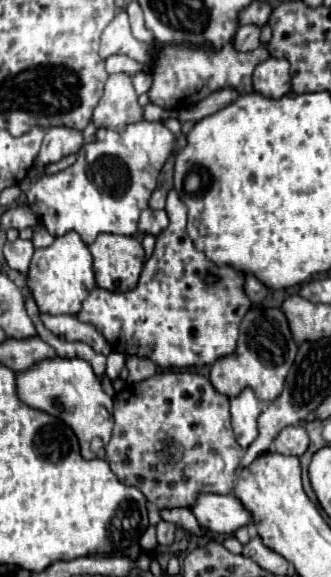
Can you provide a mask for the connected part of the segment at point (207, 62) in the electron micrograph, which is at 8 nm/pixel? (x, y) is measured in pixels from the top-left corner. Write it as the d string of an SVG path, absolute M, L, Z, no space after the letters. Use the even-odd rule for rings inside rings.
M165 44L155 56L153 56L153 86L147 92L151 102L169 108L169 110L183 110L185 104L197 104L203 98L207 98L211 92L221 90L225 86L235 88L239 94L247 94L253 90L251 86L251 74L255 66L269 58L269 52L265 46L259 46L251 52L237 52L233 44L225 44L219 52L211 52L209 46L205 48L175 48L171 44Z

